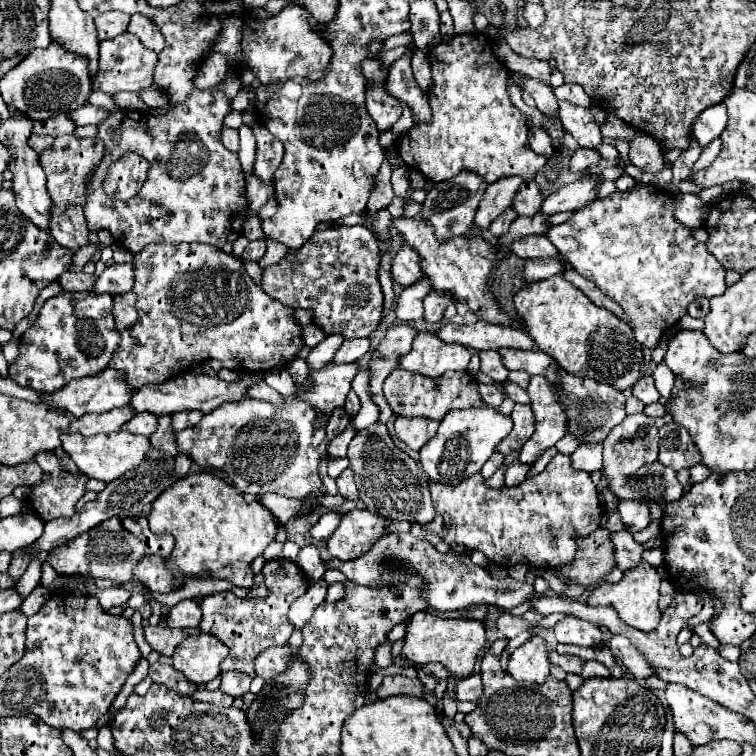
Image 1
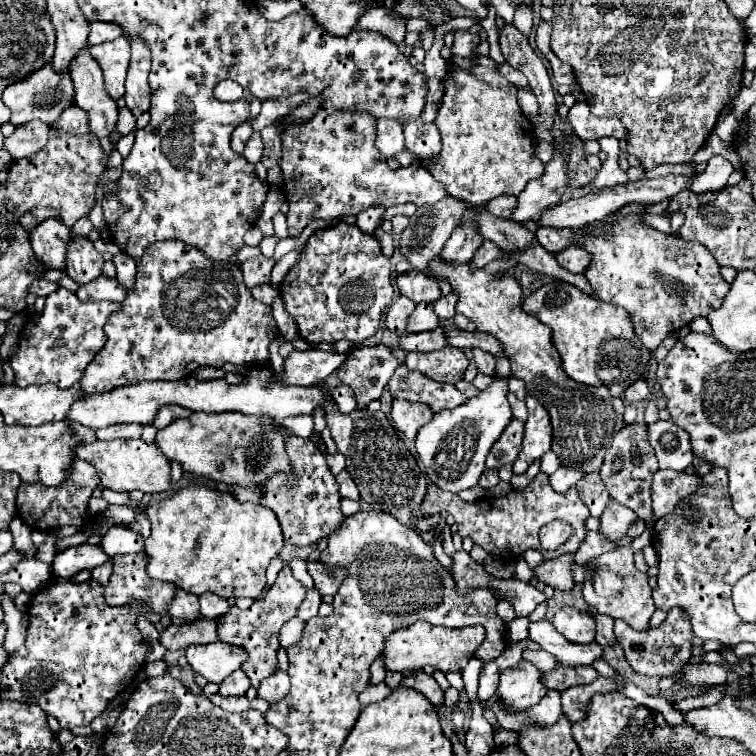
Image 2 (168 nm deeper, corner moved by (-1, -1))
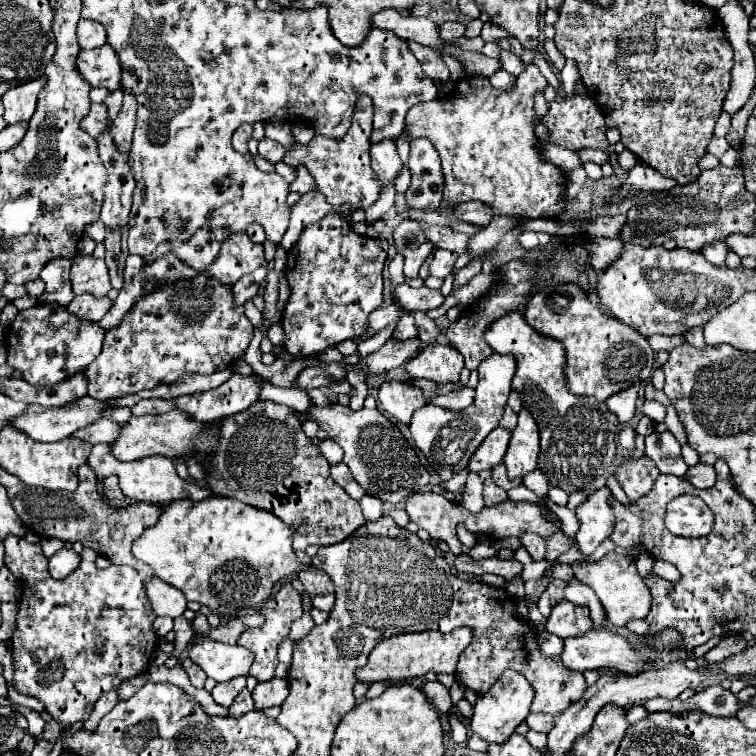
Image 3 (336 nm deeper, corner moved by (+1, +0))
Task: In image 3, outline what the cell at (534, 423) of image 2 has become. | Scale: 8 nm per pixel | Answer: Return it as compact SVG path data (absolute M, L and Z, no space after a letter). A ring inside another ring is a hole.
M527 409L519 411L519 423L509 441L507 455L503 459L509 479L523 477L537 467L539 457L539 427Z

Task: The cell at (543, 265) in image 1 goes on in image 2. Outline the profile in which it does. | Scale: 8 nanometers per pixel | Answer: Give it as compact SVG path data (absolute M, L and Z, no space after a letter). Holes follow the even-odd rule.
M570 246L557 254L561 266L573 274L583 274L589 265L590 255L583 246Z

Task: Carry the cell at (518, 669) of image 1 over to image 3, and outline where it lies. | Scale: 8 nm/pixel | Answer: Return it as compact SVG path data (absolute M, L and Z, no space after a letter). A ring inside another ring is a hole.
M505 671L501 679L485 695L479 695L469 729L471 733L483 737L489 743L503 743L505 739L509 739L515 727L525 721L531 703L533 703L533 687L529 685L529 681L517 671Z

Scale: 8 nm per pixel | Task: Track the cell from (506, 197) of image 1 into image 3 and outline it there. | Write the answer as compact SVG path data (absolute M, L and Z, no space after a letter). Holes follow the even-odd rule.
M435 249L433 261L431 261L431 265L429 265L431 275L433 275L433 277L445 279L445 277L453 271L455 259L457 259L457 255L455 255L453 251L447 251L447 249Z

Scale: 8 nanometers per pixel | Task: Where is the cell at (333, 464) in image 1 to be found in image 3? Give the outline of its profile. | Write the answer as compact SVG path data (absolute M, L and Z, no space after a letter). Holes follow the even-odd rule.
M323 439L319 443L319 451L325 455L325 459L331 463L331 465L337 465L343 461L343 451L341 447L333 441L333 439Z

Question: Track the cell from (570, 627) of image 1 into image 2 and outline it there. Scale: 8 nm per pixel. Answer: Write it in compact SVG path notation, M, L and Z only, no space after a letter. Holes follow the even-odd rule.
M561 608L553 616L553 624L569 642L589 644L595 640L595 620L587 612L579 612L577 608Z

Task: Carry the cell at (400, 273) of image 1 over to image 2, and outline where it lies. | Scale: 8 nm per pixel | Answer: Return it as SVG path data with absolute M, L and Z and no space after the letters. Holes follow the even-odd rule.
M411 270L405 276L397 276L397 288L403 296L411 298L415 304L419 302L433 304L435 300L441 298L439 284L435 280L429 280L423 272L415 272L415 270Z

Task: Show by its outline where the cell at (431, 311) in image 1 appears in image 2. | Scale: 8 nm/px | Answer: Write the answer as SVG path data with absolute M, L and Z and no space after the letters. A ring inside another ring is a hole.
M417 304L415 312L411 312L407 320L407 332L427 332L435 330L439 326L439 320L433 312L433 304Z

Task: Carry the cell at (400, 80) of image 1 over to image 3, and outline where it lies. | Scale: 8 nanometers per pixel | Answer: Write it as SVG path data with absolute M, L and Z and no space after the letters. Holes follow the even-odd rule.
M427 137L411 141L411 155L407 167L411 171L407 205L435 209L443 197L443 173L437 149Z

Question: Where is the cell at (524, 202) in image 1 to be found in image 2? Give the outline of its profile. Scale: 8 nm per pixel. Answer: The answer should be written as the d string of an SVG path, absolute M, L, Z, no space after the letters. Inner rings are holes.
M499 196L487 204L487 210L497 218L509 218L511 212L515 210L515 204L517 204L515 196Z

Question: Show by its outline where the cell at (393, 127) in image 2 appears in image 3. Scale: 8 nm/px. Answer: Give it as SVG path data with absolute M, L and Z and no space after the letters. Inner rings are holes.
M383 139L379 143L371 143L371 167L377 171L383 185L397 177L403 163L399 159L393 139Z

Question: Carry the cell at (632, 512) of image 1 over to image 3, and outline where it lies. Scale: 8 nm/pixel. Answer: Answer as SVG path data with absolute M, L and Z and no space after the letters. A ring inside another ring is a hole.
M605 485L597 489L583 505L577 507L577 517L581 521L581 529L577 533L579 551L587 557L591 555L615 529L615 515L609 501L613 499L611 489Z

